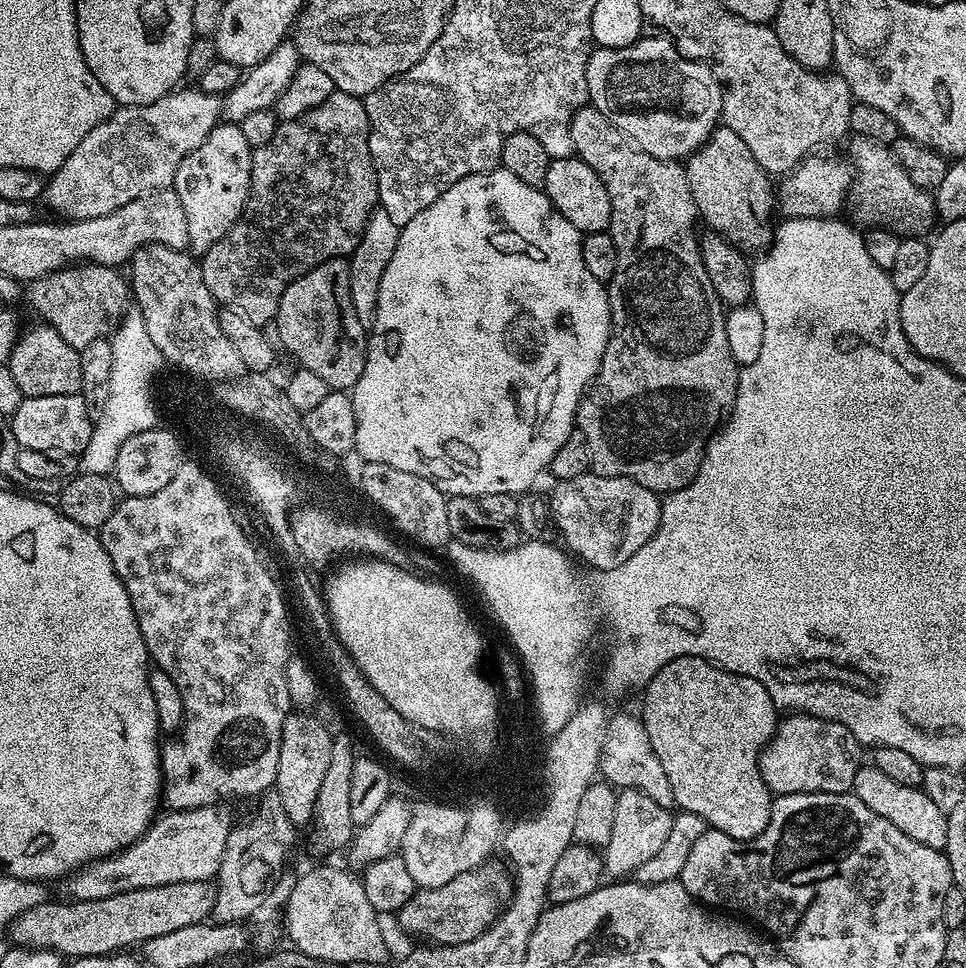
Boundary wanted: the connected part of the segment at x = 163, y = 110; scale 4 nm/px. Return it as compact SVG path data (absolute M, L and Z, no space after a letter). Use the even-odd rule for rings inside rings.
M192 86L192 88L184 88L181 87L179 90L173 90L165 94L162 98L158 98L158 102L150 102L149 104L143 104L142 106L134 106L133 104L127 106L120 106L113 111L111 116L106 117L104 121L98 126L94 126L94 130L90 130L90 134L86 134L86 138L82 138L82 142L78 142L78 146L74 146L74 150L70 154L70 158L66 158L66 162L62 162L62 166L56 172L51 173L50 179L45 183L44 186L44 195L42 197L43 203L48 203L50 207L53 208L54 211L57 212L57 217L67 218L69 221L73 220L89 220L90 218L98 218L99 216L105 216L106 214L110 214L114 210L118 210L122 206L126 206L126 202L134 202L134 198L138 198L139 196L146 196L149 192L161 192L163 188L172 188L172 183L174 182L174 178L178 174L178 166L186 159L186 157L191 154L194 150L198 150L198 146L202 146L202 142L206 142L206 138L210 134L210 130L214 130L217 124L221 123L221 109L222 109L222 100L221 97L215 96L214 94L206 94L205 92L200 91L199 87Z

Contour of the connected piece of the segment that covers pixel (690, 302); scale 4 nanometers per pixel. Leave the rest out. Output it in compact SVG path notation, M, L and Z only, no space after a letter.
M585 106L580 108L570 122L570 142L575 155L580 157L598 178L602 178L602 186L606 186L606 194L610 194L610 210L612 211L612 223L610 235L614 242L614 250L618 250L618 266L614 270L612 279L607 281L608 305L612 315L612 333L608 335L606 350L602 354L602 362L596 371L596 377L584 390L584 397L580 399L580 405L576 411L575 427L582 434L586 434L586 442L590 445L591 471L599 476L625 476L642 486L649 488L657 494L676 492L684 488L696 477L696 471L700 460L704 457L704 450L708 447L710 437L721 427L726 413L736 401L736 387L740 381L740 368L737 357L733 356L728 339L726 338L726 308L718 298L714 286L710 286L710 277L706 274L706 266L700 257L700 241L696 224L698 225L698 213L696 203L690 194L690 182L686 182L684 164L675 160L659 160L646 150L642 150L633 144L627 136L618 130L597 108Z

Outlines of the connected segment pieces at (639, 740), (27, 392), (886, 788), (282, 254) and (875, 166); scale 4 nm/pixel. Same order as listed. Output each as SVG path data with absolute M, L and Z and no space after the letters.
M609 715L600 751L599 775L617 789L638 789L654 798L654 802L663 808L671 809L676 803L670 781L666 779L666 774L662 774L662 762L658 762L658 754L654 754L654 746L650 746L650 734L646 734L646 726L639 715Z
M45 323L21 335L12 348L7 367L25 398L30 396L75 396L82 386L82 366L77 348L70 346Z
M862 766L854 774L852 792L874 814L886 818L886 822L898 826L902 834L914 838L914 842L922 842L922 846L931 848L946 849L946 838L948 837L948 817L934 802L924 793L923 787L902 786L902 782L894 782L887 774L882 774L875 766Z
M337 90L330 98L326 98L326 102L322 102L322 106L314 106L314 110L293 120L277 123L274 138L270 138L270 142L266 142L266 146L252 149L252 185L248 191L248 201L244 203L244 212L237 218L236 225L214 246L210 246L210 250L203 253L200 260L206 290L210 290L217 305L223 306L234 314L242 314L242 318L246 318L251 324L271 325L278 314L278 302L282 298L286 286L290 286L290 282L294 282L299 276L305 276L310 270L314 270L314 266L318 266L322 262L351 257L352 252L358 246L361 234L364 233L364 228L368 225L368 219L378 207L379 199L376 168L372 164L372 155L368 145L368 115L364 109L363 99Z
M853 135L851 140L852 145L847 153L854 165L854 183L850 193L851 219L857 225L864 224L865 229L885 228L901 238L927 237L927 232L931 233L938 224L933 193L929 189L914 186L914 182L910 182L910 174L902 170L885 145L865 136Z

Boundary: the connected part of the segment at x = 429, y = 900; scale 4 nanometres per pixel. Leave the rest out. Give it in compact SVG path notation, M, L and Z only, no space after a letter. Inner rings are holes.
M473 870L450 878L445 884L433 884L421 887L402 906L398 913L400 924L416 936L425 936L425 941L435 942L440 946L461 944L478 938L490 927L498 915L496 896L492 893L492 884L484 870Z

